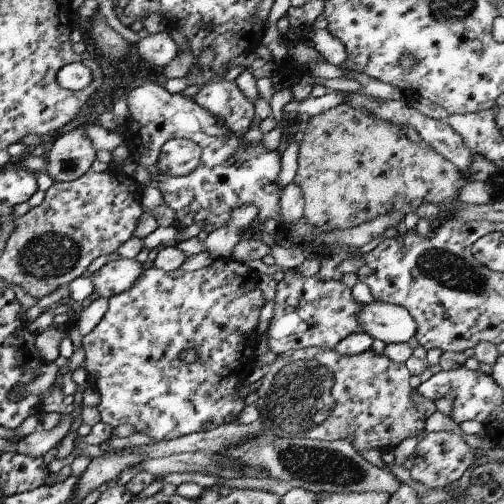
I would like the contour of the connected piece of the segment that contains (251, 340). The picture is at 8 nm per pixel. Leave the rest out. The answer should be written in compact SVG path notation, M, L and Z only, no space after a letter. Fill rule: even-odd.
M231 258L212 259L210 264L194 271L183 271L180 269L165 272L153 267L142 270L136 281L124 291L114 294L107 299L107 309L105 310L99 323L90 332L82 336L82 348L84 349L84 369L89 385L99 393L99 405L96 409L100 414L100 421L115 427L119 424L131 424L135 428L134 432L145 434L149 438L157 441L171 440L189 433L196 433L199 427L205 422L213 421L217 425L230 423L239 411L245 406L243 400L237 397L237 388L245 384L248 372L253 368L255 360L255 348L258 344L255 326L259 309L266 300L259 290L259 275L254 269L247 267L244 262L237 262ZM184 350L194 350L197 353L197 360L191 364L185 364L180 360L180 354Z

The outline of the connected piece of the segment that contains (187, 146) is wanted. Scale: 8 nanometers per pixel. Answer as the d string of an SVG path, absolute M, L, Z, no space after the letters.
M169 139L159 148L156 166L158 173L184 177L199 164L200 146L189 139Z

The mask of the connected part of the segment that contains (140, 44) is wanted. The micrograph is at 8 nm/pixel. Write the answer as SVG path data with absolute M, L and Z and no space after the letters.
M168 30L148 34L135 43L137 54L149 68L162 68L173 60L176 48Z

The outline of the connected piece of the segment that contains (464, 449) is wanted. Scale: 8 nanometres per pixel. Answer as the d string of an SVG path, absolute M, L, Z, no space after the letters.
M451 431L427 433L420 442L417 442L411 454L413 461L409 469L410 477L421 482L427 489L445 487L450 483L462 481L463 472L473 462L474 453L474 450L461 439L461 434Z

